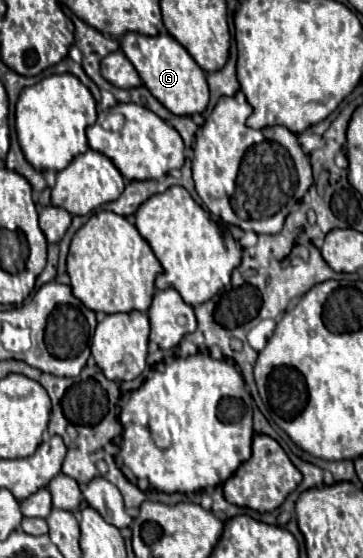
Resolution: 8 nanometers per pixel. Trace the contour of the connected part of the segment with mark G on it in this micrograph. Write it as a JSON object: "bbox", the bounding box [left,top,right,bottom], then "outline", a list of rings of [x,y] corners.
{"bbox":[121,33,209,115],"outline":[[[127,33],[121,39],[121,49],[123,49],[125,57],[133,63],[143,85],[173,115],[195,115],[195,113],[203,113],[207,109],[209,87],[207,87],[205,73],[195,63],[195,59],[169,33],[161,33],[157,37]]]}

